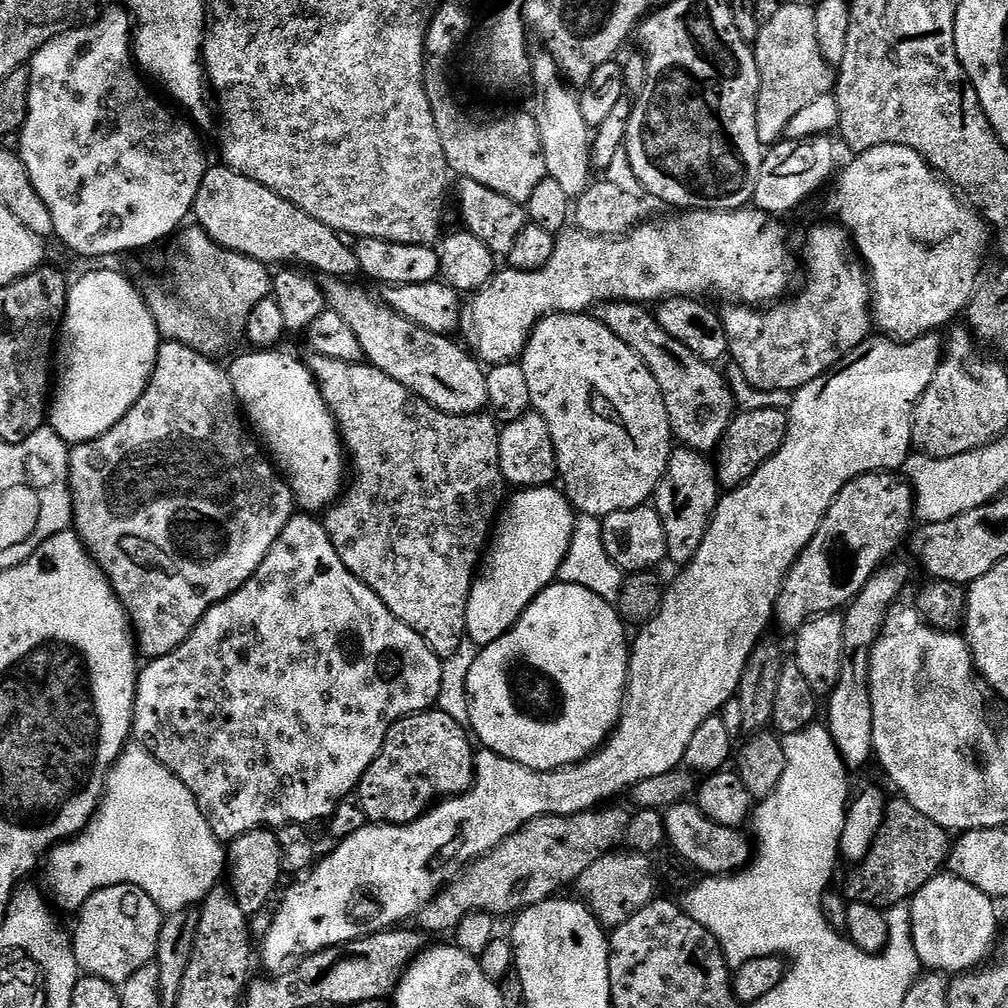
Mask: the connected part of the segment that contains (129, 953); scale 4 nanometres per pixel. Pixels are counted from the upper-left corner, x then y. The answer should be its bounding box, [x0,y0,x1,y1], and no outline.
[71,884,164,986]

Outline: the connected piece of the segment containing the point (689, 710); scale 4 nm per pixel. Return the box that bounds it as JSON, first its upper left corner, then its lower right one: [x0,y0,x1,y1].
[258,334,942,970]

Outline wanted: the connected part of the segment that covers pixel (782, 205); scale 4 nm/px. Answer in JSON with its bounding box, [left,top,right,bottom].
[752,138,833,218]

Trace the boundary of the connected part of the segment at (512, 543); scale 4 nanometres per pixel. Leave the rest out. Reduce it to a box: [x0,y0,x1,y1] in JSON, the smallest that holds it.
[466,486,577,649]

